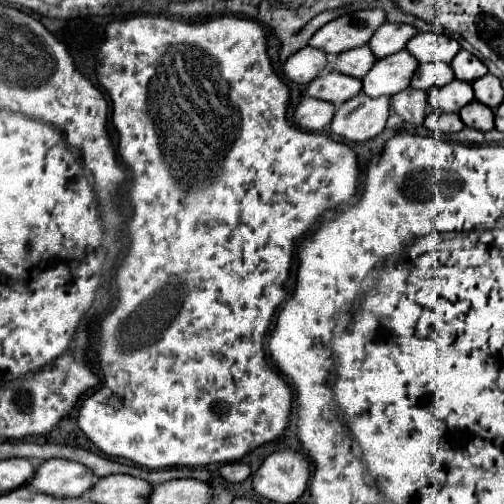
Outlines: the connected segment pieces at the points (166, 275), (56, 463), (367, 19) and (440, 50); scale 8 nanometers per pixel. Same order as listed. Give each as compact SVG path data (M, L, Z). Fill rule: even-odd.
M132 16L126 20L114 20L106 24L106 32L104 32L104 42L100 42L98 50L96 50L96 78L100 82L100 86L110 94L112 100L112 126L118 132L118 154L122 158L122 162L130 168L132 172L132 180L130 186L126 188L126 202L132 206L132 216L126 222L126 230L128 230L128 238L130 238L130 246L116 270L116 290L118 290L118 300L116 306L98 322L96 326L96 350L98 350L98 368L102 374L102 386L96 388L90 396L84 398L84 406L80 406L78 416L76 416L76 424L78 428L86 434L86 438L98 448L102 450L106 456L114 456L114 458L126 458L138 466L144 466L148 470L158 470L158 468L176 468L176 466L206 466L206 464L226 464L226 462L238 462L240 458L244 458L250 450L262 446L264 442L272 442L276 438L280 438L290 422L290 412L292 412L292 388L288 386L288 382L274 370L274 366L268 362L265 353L266 342L264 338L267 335L270 323L276 312L276 308L284 302L288 296L288 276L290 276L290 262L294 256L294 246L298 242L300 236L304 236L308 230L312 230L318 220L334 210L342 210L354 196L358 190L358 160L354 150L344 144L344 142L334 142L330 136L326 134L316 134L316 132L304 132L298 126L294 126L292 122L288 122L286 112L288 112L288 104L290 104L290 88L276 76L270 58L268 58L268 46L266 46L266 34L264 28L256 22L256 20L248 20L248 18L238 18L238 16L218 16L218 18L210 18L206 22L182 22L178 18L170 18L170 16ZM204 108L206 108L206 116L212 122L204 122Z
M46 460L36 468L32 486L50 496L66 498L66 496L82 496L94 484L98 476L80 462L74 460Z
M368 8L368 10L358 10L354 14L344 14L324 24L310 38L310 46L320 48L326 54L330 52L340 54L368 44L374 32L384 22L386 22L386 12L382 8Z
M418 32L406 46L406 50L418 60L418 62L452 62L452 58L460 52L460 42L446 36L446 34L434 34L434 32Z

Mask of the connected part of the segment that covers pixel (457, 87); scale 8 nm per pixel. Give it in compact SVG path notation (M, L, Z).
M454 80L454 82L446 84L444 88L436 90L432 104L440 112L458 112L462 106L466 106L472 100L474 100L472 84L462 82L462 80Z

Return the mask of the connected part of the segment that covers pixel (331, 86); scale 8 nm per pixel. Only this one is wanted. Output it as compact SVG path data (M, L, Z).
M322 72L306 88L308 96L332 102L334 106L340 106L342 102L350 100L360 90L362 90L362 80L350 78L340 72Z

